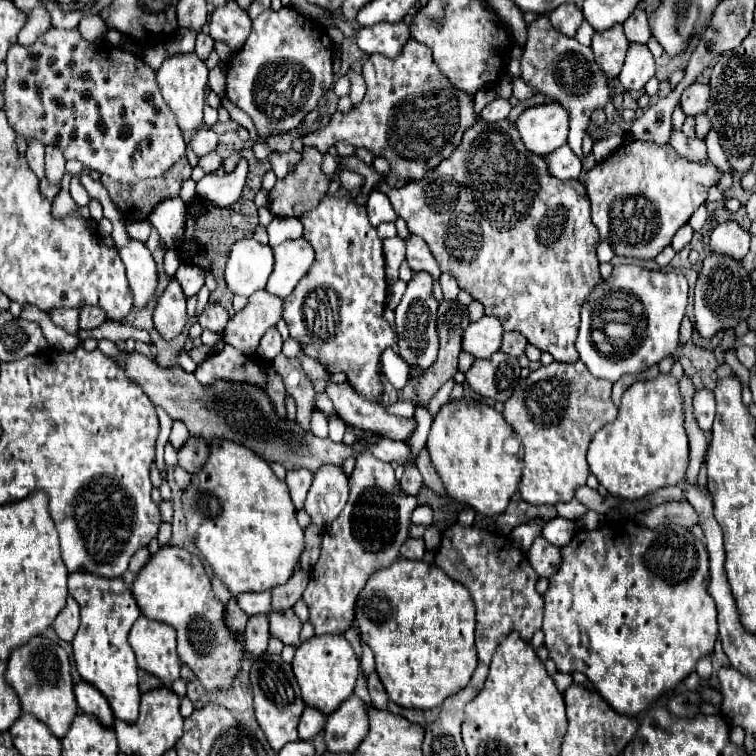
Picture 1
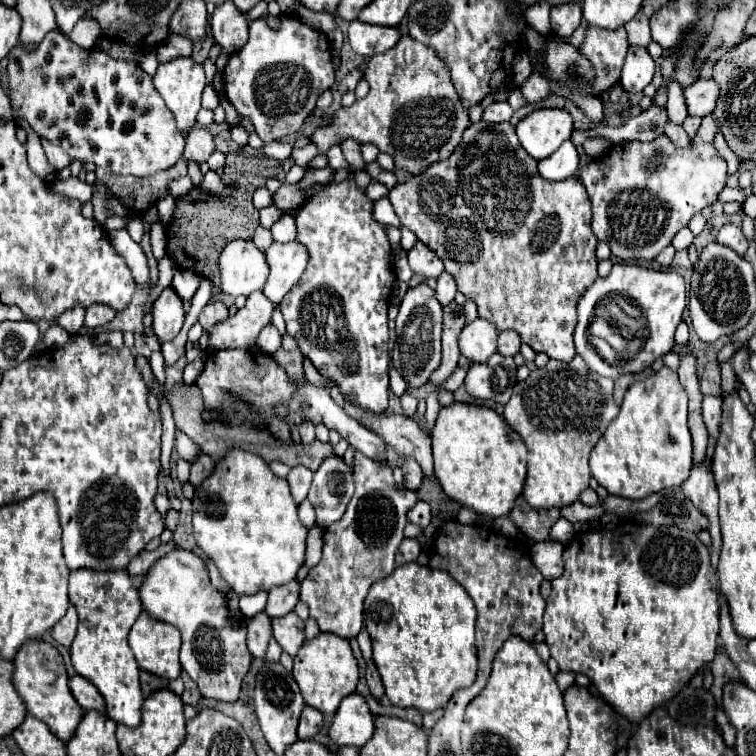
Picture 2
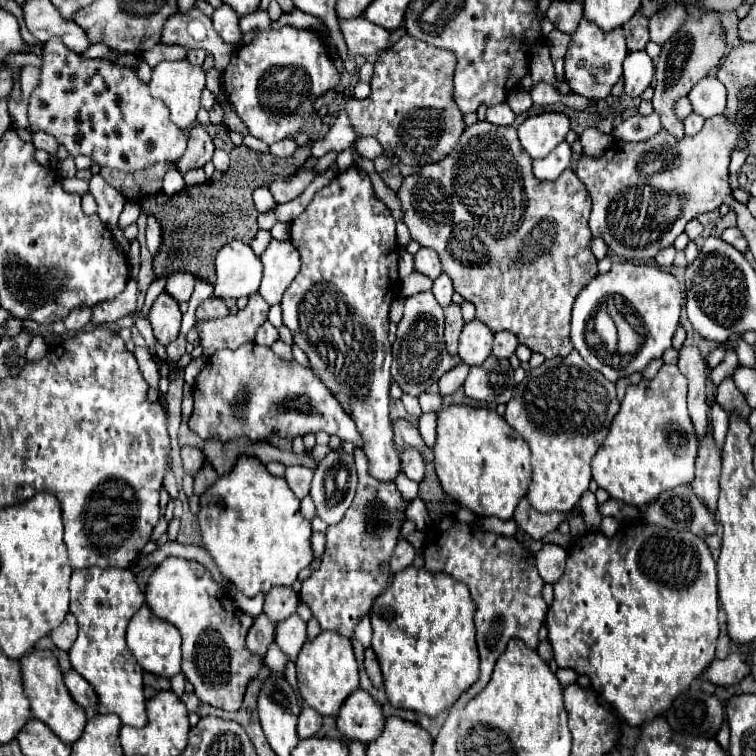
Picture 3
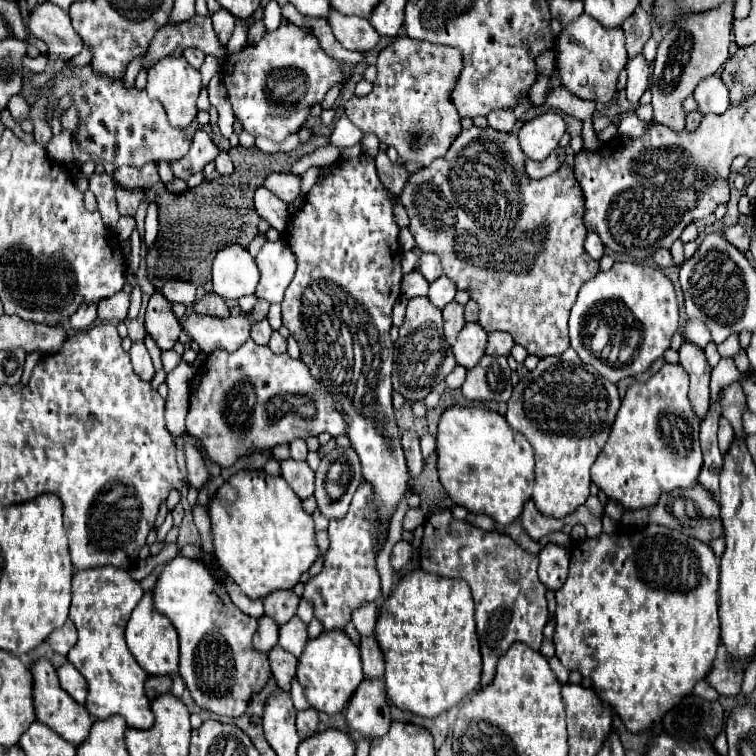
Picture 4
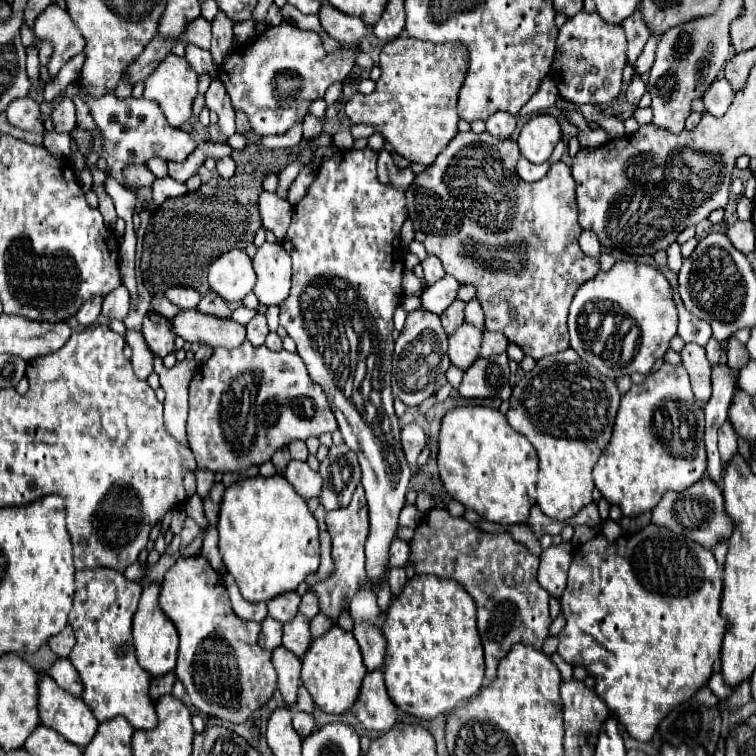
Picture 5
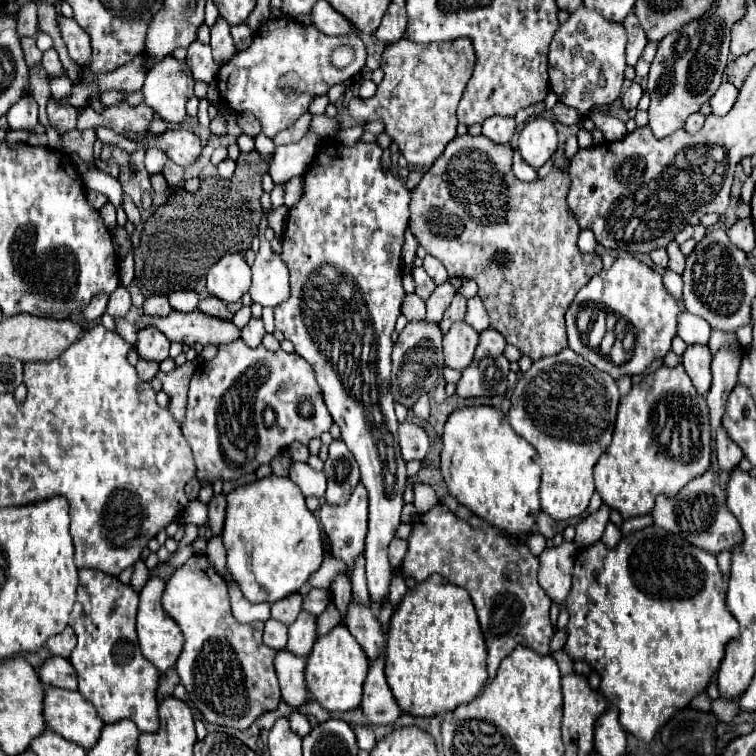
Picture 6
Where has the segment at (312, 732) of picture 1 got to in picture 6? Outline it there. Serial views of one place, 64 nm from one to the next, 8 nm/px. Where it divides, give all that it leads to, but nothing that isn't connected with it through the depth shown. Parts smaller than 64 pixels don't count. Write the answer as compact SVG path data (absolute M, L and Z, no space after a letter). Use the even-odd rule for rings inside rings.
M294 712L292 716L290 716L290 728L292 728L292 732L294 734L298 734L300 738L304 738L308 732L310 732L310 722L308 722L308 718L304 716L304 714L300 714L300 712Z

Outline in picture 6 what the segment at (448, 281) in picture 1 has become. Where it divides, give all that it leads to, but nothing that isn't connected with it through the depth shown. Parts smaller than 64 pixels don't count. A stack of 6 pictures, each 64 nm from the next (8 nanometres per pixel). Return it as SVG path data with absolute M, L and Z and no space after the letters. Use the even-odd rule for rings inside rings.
M450 282L436 286L436 290L432 292L432 296L430 296L428 302L426 302L426 308L428 308L426 322L438 324L438 322L442 320L442 314L444 314L444 310L450 306L450 300L452 300L454 292L456 292L456 290L454 290L454 286L452 286Z

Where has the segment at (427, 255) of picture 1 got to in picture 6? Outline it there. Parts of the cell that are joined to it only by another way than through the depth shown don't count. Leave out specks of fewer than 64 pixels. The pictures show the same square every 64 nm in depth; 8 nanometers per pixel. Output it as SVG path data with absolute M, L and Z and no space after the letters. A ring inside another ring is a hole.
M426 256L426 258L424 258L424 270L428 272L428 276L430 276L436 284L444 284L444 282L448 280L448 272L446 272L446 268L442 266L442 262L436 260L436 258L432 258L432 256Z

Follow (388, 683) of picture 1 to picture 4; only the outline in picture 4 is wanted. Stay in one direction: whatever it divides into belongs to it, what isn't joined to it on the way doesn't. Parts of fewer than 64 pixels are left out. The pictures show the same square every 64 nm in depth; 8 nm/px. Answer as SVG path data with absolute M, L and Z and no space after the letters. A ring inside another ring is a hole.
M418 570L404 576L380 606L374 634L386 660L386 694L396 708L436 718L480 688L480 642L466 582Z

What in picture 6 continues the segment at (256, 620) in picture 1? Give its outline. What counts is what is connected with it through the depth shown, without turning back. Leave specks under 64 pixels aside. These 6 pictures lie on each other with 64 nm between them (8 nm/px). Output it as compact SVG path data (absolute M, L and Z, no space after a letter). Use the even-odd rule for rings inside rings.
M268 620L264 628L264 644L274 650L284 650L288 644L288 626L278 620Z

